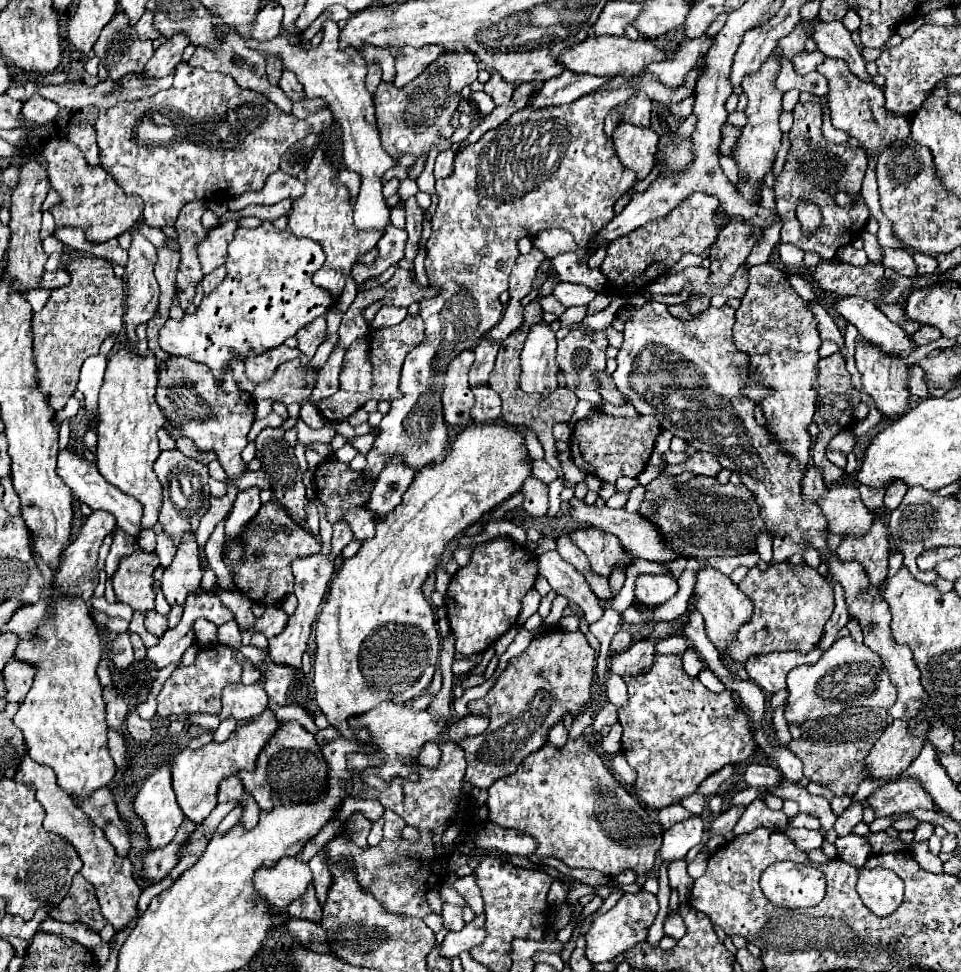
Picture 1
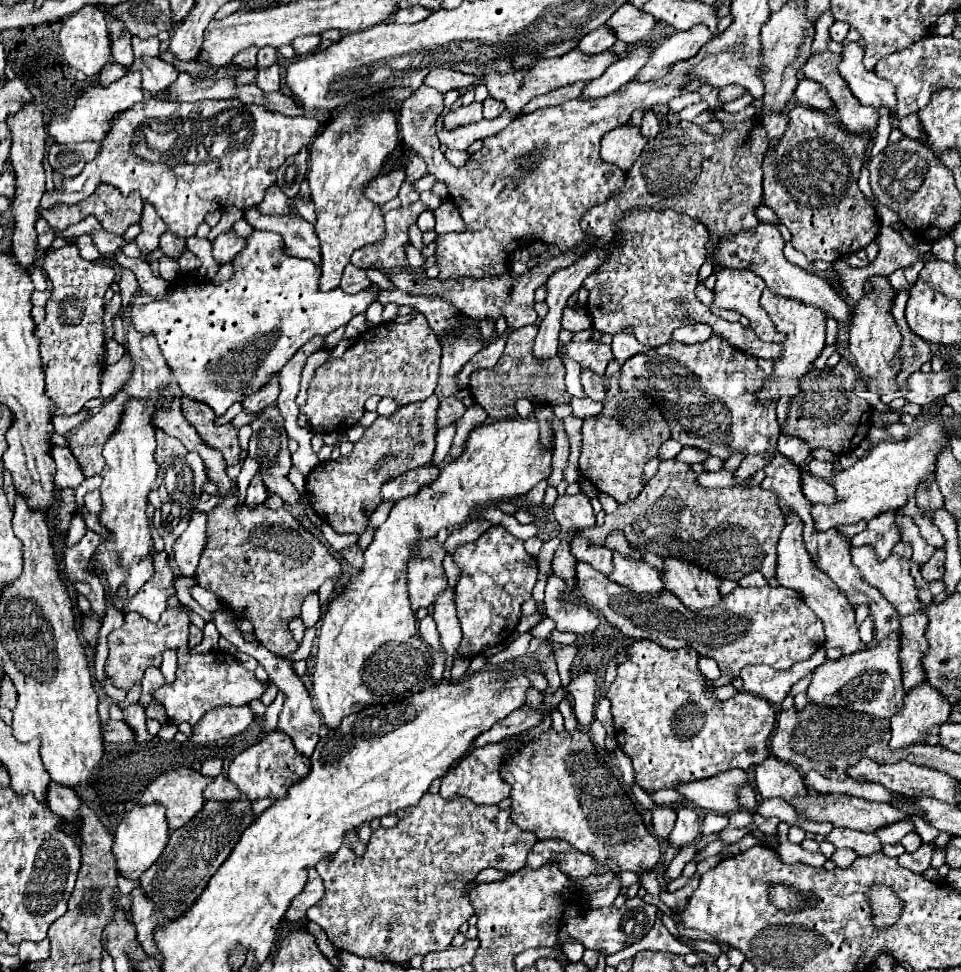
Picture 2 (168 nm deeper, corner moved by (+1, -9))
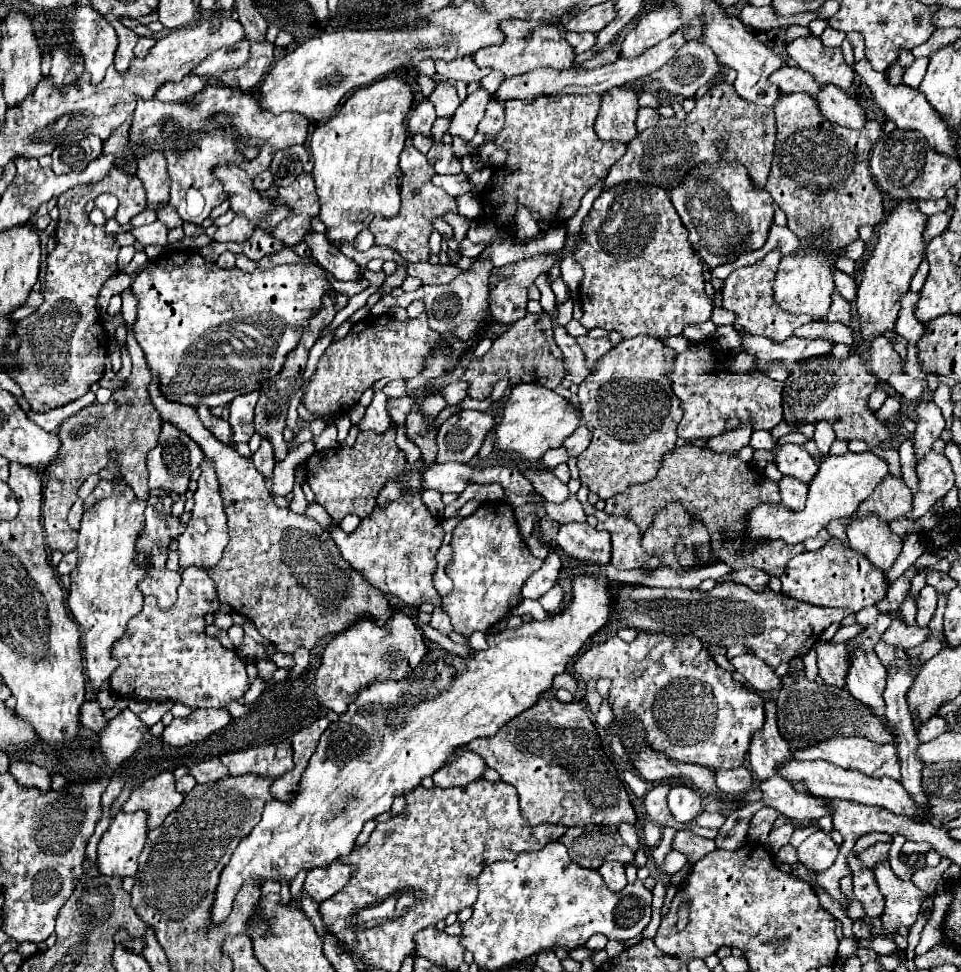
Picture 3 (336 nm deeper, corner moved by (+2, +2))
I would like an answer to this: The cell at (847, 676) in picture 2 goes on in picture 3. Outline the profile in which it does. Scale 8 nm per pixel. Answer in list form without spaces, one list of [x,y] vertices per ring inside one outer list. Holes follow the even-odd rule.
[[[895,619],[891,623],[891,627],[887,629],[887,633],[883,635],[883,641],[897,645],[897,647],[917,647],[917,645],[925,643],[929,639],[929,635],[931,635],[929,627],[921,629],[917,625],[907,625],[907,623]]]

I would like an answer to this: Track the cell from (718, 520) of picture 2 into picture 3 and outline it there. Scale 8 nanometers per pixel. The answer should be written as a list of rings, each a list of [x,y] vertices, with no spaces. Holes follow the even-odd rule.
[[[695,445],[677,447],[673,453],[665,455],[659,473],[651,481],[643,485],[633,485],[625,489],[623,493],[611,497],[607,501],[605,511],[627,515],[637,523],[641,531],[645,531],[653,519],[653,513],[659,513],[669,501],[681,501],[685,509],[689,511],[689,515],[701,521],[709,529],[715,553],[721,557],[723,563],[731,565],[733,569],[757,567],[769,573],[771,577],[781,577],[789,559],[805,551],[803,545],[785,545],[783,541],[767,541],[767,543],[749,545],[743,539],[741,519],[747,513],[747,509],[757,507],[759,503],[781,503],[781,497],[779,497],[777,483],[765,477],[763,471],[757,471],[753,465],[741,461],[737,453],[715,453],[711,449],[699,449]],[[721,533],[735,537],[735,539],[723,543]],[[743,545],[749,545],[749,551],[735,555],[735,551],[741,549]]]

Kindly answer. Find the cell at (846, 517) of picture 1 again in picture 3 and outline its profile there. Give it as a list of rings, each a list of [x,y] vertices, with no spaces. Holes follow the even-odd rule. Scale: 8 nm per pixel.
[[[787,443],[775,449],[775,463],[783,475],[793,475],[807,483],[811,483],[811,479],[819,469],[819,465],[803,449],[803,445],[793,445],[793,443]]]

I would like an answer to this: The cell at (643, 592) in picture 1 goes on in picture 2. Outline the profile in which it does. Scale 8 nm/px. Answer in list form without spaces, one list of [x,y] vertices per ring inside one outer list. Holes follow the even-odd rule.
[[[614,552],[614,572],[608,578],[636,594],[656,596],[664,592],[664,582],[660,574],[648,562],[636,564],[618,552]]]

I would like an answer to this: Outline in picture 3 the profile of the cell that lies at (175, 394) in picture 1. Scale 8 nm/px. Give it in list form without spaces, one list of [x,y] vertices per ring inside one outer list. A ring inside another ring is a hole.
[[[199,407],[197,409],[197,413],[199,413],[199,419],[203,421],[203,425],[221,441],[221,443],[225,443],[225,445],[229,445],[229,435],[231,435],[231,429],[229,429],[229,423],[227,421],[223,421],[221,417],[215,417],[215,415],[211,415],[211,411],[207,409],[207,407]]]

